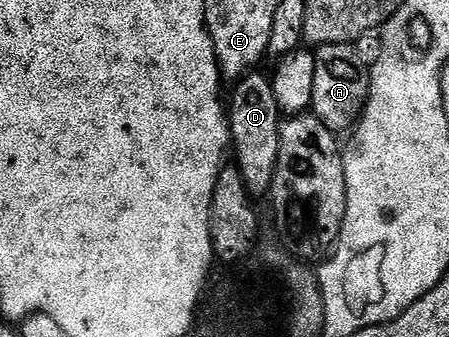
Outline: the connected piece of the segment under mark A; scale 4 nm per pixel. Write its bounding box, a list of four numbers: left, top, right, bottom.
[310,44,370,134]

